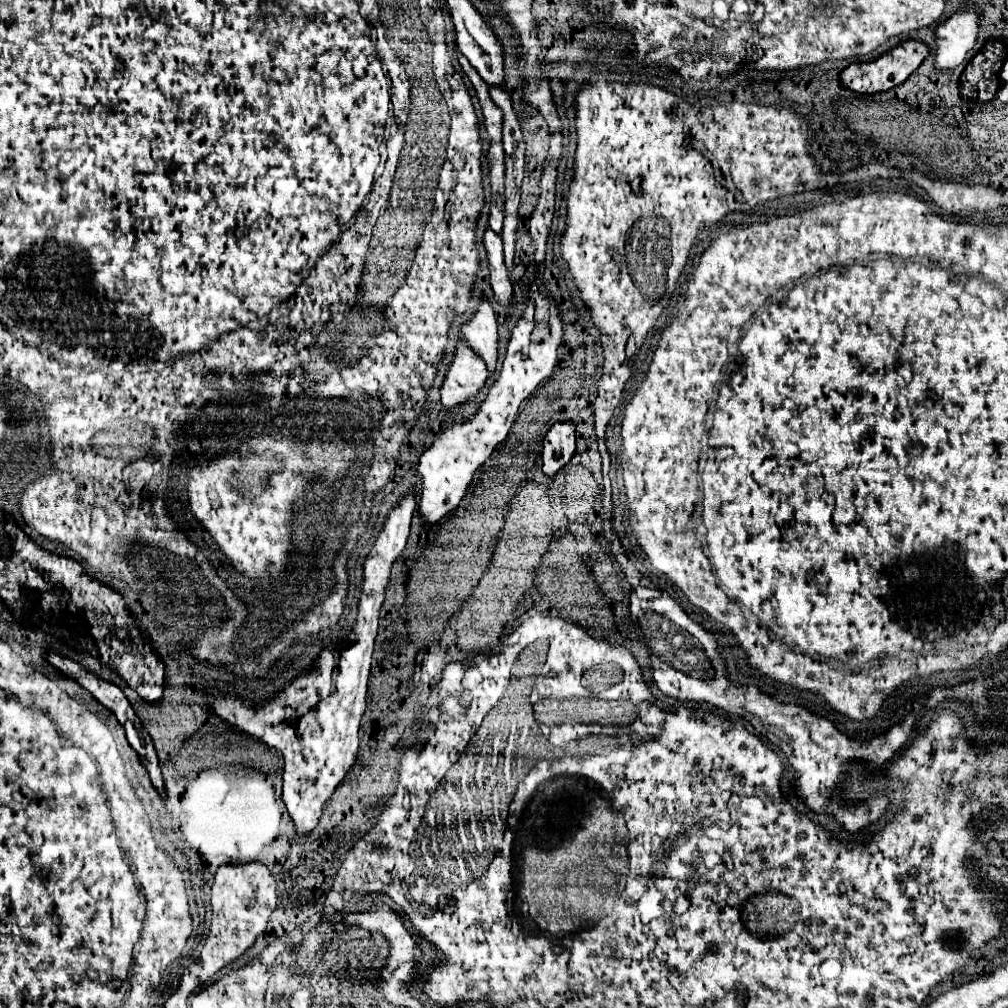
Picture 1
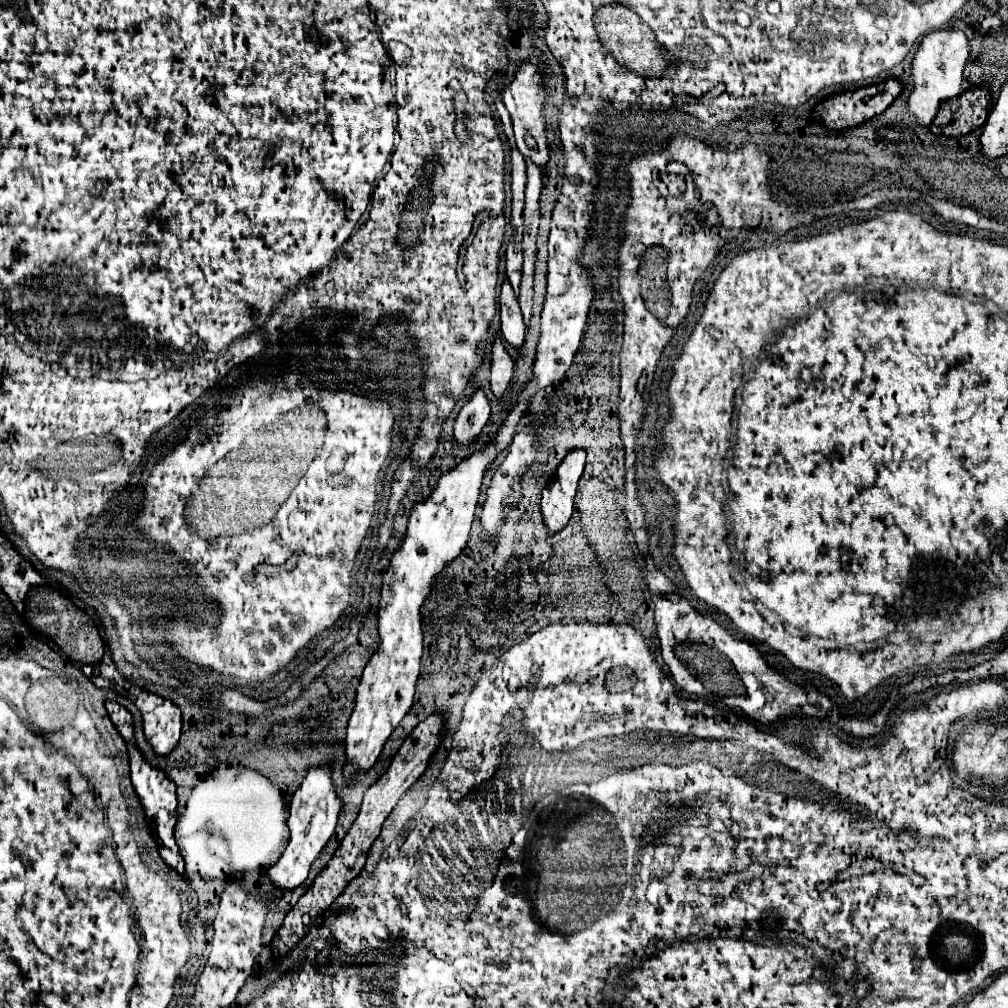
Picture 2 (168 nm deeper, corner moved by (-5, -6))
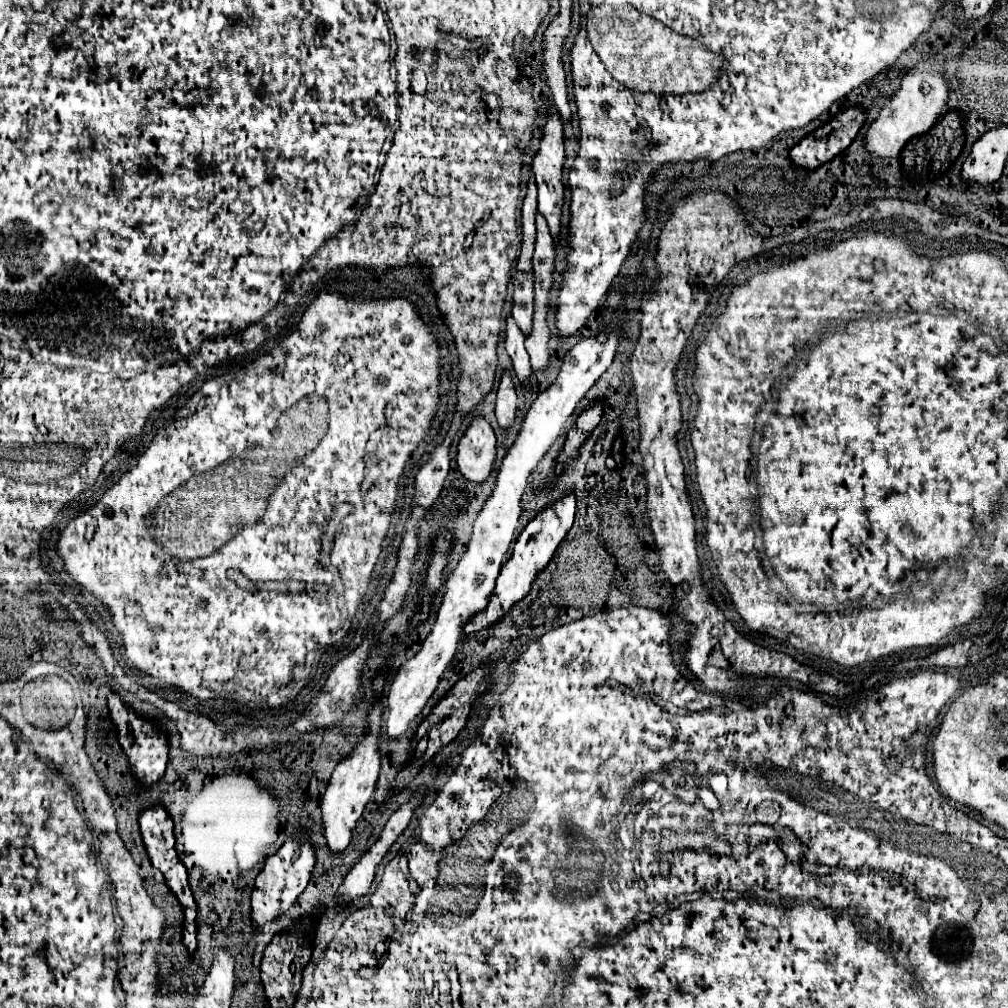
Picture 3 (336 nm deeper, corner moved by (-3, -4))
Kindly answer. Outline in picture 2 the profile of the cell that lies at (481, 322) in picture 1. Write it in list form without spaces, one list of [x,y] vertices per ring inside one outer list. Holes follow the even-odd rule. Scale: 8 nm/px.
[[[498,335],[494,341],[494,347],[492,347],[492,367],[490,367],[490,389],[498,401],[504,397],[504,393],[510,385],[512,367],[514,367],[514,361],[506,353],[506,349],[502,345],[502,337]]]

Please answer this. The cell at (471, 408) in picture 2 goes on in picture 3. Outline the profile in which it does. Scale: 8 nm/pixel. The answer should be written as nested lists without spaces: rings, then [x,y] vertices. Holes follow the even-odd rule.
[[[476,417],[470,421],[466,433],[458,443],[458,469],[474,483],[482,483],[494,469],[496,435],[486,419]]]

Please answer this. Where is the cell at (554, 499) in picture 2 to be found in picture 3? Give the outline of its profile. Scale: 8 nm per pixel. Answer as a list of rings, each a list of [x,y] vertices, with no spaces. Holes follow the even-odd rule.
[[[566,493],[562,495],[558,501],[552,501],[548,503],[526,527],[524,531],[520,533],[516,545],[514,545],[514,551],[512,551],[512,557],[508,559],[508,563],[502,567],[500,571],[500,577],[496,579],[496,587],[492,591],[492,597],[488,599],[488,607],[484,613],[480,613],[480,617],[474,617],[474,621],[470,621],[468,625],[464,625],[464,633],[474,633],[474,631],[480,631],[482,627],[488,627],[492,623],[496,623],[516,601],[520,601],[528,589],[530,589],[530,583],[534,581],[536,573],[542,571],[548,561],[552,559],[556,547],[560,545],[560,541],[564,539],[564,535],[568,533],[568,529],[572,527],[572,521],[574,521],[574,511],[576,511],[576,497],[574,493]]]

